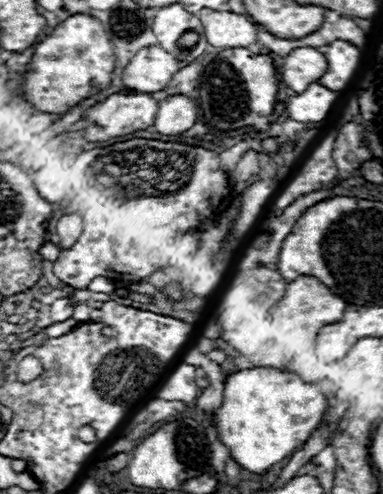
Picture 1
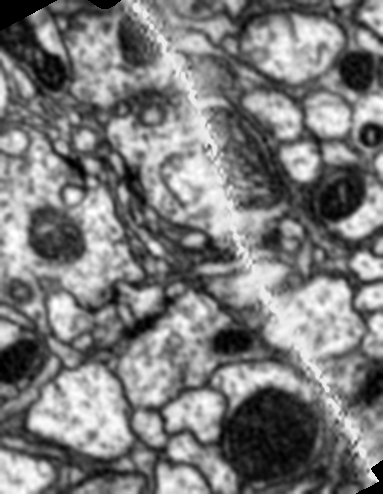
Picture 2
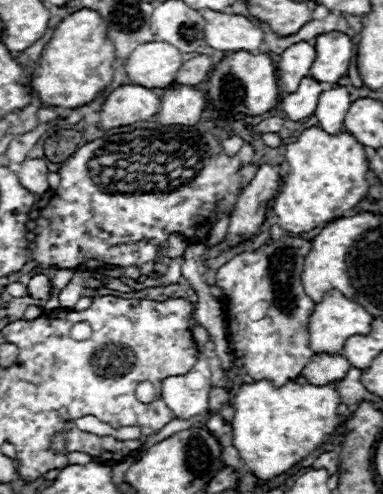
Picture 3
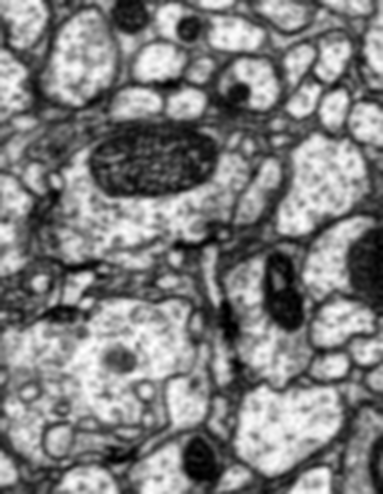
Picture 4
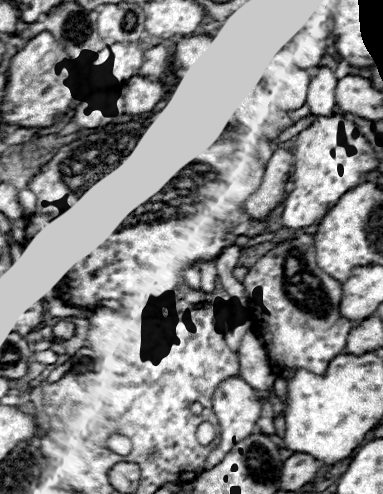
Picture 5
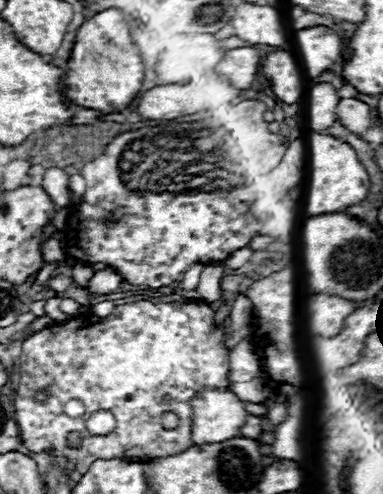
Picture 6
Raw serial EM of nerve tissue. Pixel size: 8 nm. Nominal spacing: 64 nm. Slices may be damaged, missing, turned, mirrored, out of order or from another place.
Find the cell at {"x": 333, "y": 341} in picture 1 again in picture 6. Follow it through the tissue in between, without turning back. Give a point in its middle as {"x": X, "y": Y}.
{"x": 337, "y": 353}

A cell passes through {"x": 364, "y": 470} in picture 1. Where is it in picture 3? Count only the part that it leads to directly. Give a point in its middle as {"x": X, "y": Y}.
{"x": 356, "y": 488}

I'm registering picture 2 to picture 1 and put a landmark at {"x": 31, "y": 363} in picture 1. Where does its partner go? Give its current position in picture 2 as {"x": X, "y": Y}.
{"x": 18, "y": 141}

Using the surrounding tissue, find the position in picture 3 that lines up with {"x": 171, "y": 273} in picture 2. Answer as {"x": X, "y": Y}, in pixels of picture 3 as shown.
{"x": 197, "y": 278}

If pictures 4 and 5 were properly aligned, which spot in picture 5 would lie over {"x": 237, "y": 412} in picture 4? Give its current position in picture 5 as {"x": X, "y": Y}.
{"x": 282, "y": 404}

